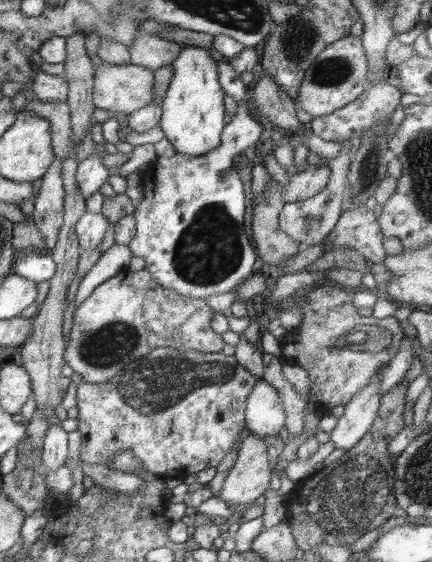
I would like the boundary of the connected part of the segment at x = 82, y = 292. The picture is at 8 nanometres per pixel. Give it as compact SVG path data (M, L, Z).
M115 243L103 252L99 260L89 268L89 271L81 279L75 295L75 307L84 302L101 283L105 283L107 279L111 279L121 270L128 269L131 257L129 246L123 244Z

